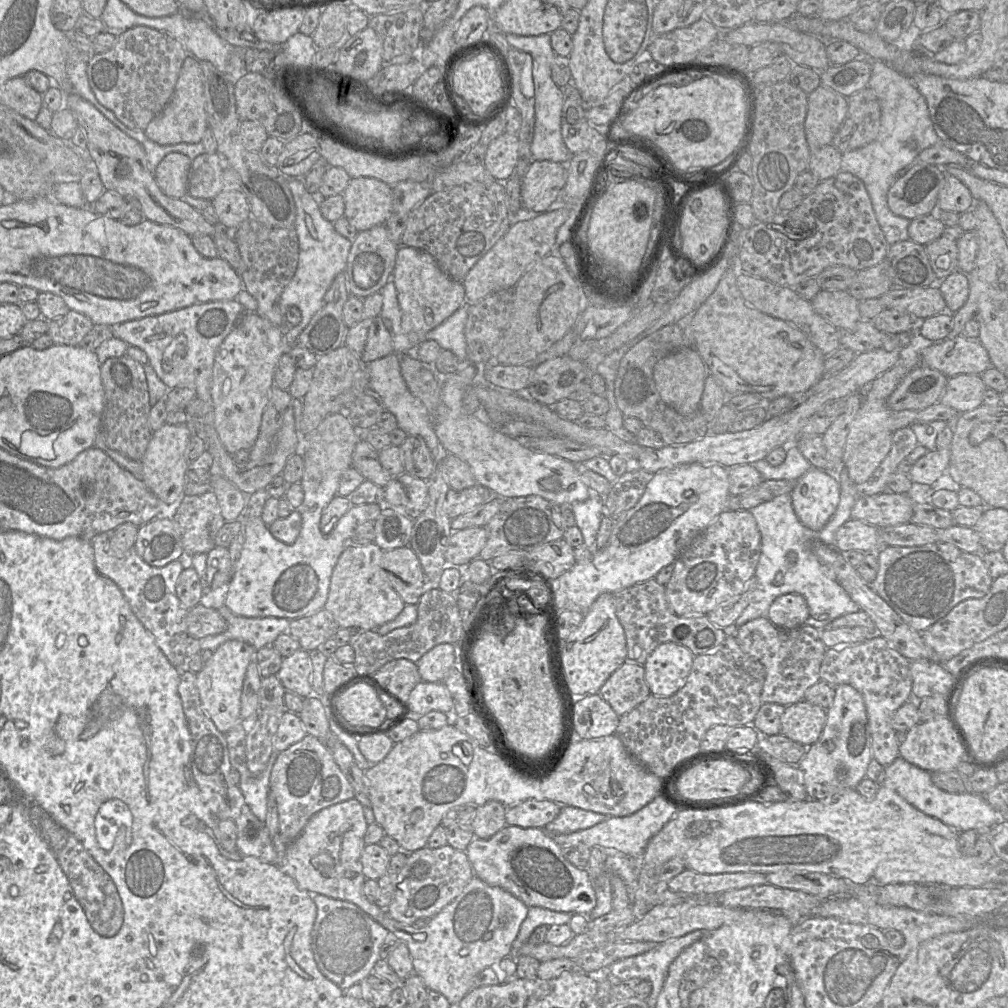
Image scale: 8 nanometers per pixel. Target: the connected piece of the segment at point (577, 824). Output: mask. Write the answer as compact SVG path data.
M561 806L559 815L544 830L549 834L570 834L597 825L610 816L572 806Z

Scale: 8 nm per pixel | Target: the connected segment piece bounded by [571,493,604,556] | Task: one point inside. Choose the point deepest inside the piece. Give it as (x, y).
(588, 514)

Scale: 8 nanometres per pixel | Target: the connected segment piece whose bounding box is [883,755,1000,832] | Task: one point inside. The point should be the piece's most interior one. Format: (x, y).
(962, 811)

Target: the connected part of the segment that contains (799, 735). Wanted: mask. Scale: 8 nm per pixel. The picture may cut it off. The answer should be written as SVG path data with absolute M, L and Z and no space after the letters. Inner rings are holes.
M806 700L785 707L781 716L781 733L791 740L811 746L823 731L827 710Z

